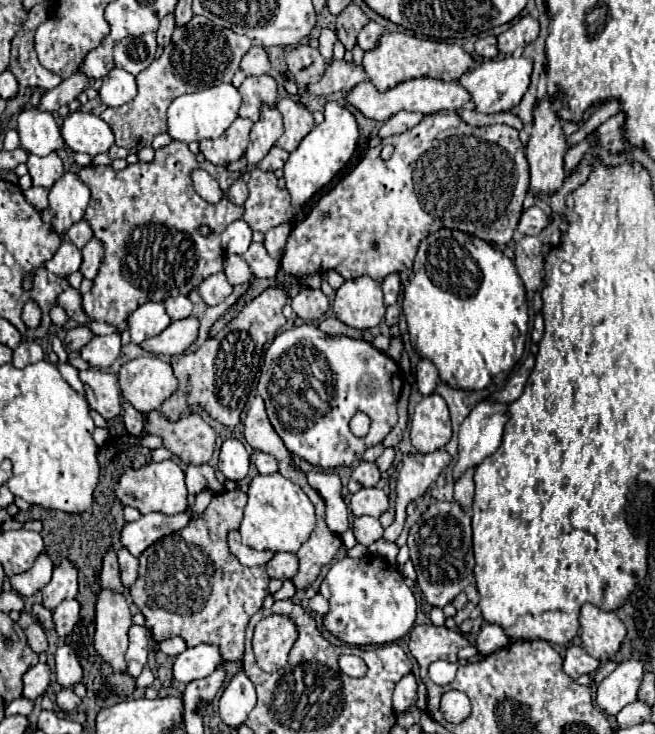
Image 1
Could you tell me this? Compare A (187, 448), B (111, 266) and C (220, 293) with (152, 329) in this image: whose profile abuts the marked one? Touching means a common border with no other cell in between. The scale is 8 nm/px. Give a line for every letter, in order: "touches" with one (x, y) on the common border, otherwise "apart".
A: apart
B: touches (140, 306)
C: apart

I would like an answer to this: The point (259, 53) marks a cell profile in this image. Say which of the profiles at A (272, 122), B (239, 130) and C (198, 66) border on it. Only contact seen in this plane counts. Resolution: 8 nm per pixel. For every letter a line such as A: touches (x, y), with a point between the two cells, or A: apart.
A: apart
B: apart
C: touches (240, 61)

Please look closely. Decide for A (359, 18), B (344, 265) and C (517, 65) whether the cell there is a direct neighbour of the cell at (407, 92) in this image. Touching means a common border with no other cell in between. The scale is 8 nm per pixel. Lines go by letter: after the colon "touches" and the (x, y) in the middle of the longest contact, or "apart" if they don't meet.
A: apart
B: touches (439, 111)
C: touches (468, 90)

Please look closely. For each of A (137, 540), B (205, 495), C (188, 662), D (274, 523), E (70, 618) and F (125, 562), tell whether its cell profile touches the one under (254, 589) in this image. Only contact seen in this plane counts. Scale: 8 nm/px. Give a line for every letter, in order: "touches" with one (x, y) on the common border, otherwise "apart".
A: touches (165, 535)
B: touches (205, 509)
C: touches (209, 644)
D: touches (243, 511)
E: apart
F: touches (137, 573)

